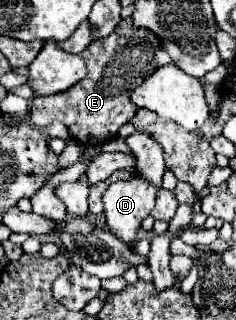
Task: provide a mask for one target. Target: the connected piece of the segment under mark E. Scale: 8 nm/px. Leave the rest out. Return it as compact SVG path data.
M131 18L121 20L117 24L117 28L109 36L105 36L103 40L93 40L85 48L85 52L81 52L81 58L87 62L87 76L81 82L77 82L73 88L69 88L69 90L65 90L61 94L43 96L43 98L35 96L31 100L31 122L37 128L45 128L53 120L59 120L69 128L71 136L77 142L81 142L83 146L97 146L97 144L103 144L103 142L115 138L119 128L123 124L127 124L137 112L137 106L129 100L133 88L137 88L145 80L145 76L151 76L157 68L173 64L173 60L169 58L165 48L161 48L161 38L153 36L151 30L135 30Z

